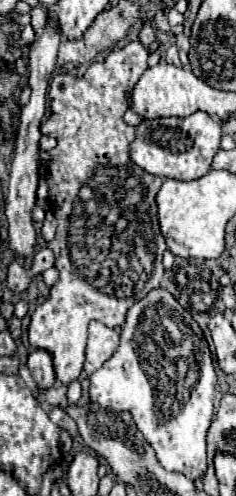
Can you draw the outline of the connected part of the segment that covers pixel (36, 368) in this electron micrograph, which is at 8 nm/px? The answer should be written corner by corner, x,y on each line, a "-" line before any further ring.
32,350
28,356
28,370
42,390
52,388
56,384
54,362
52,362
52,354
48,350

